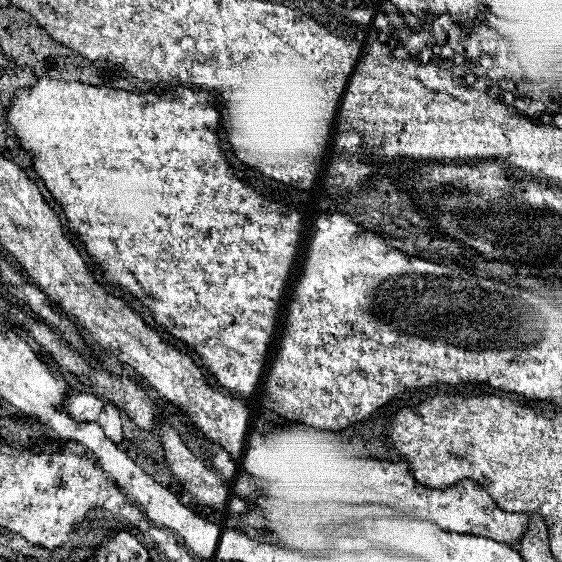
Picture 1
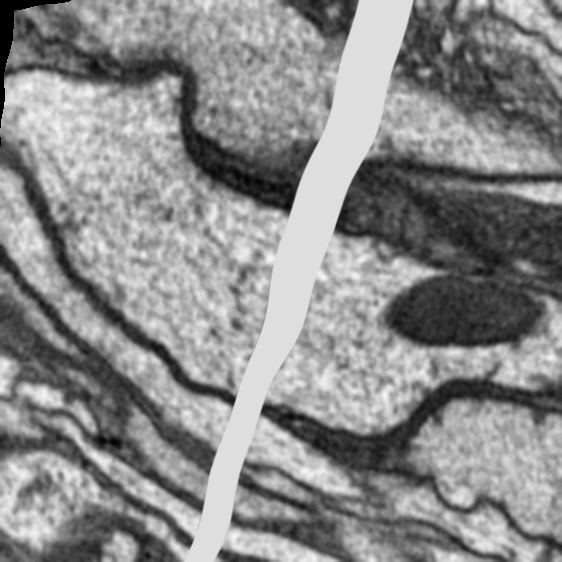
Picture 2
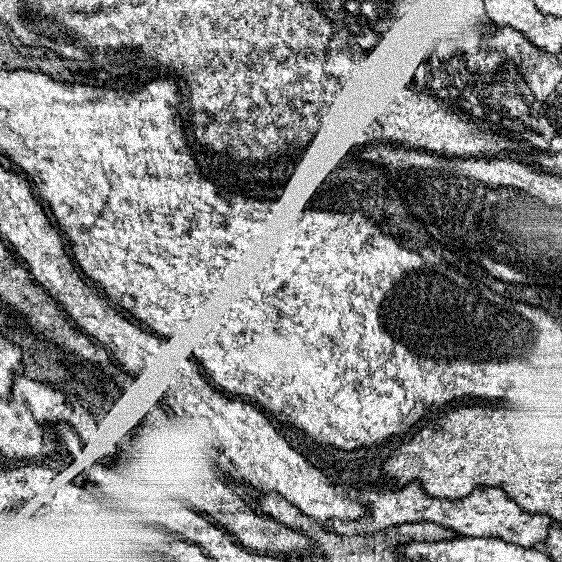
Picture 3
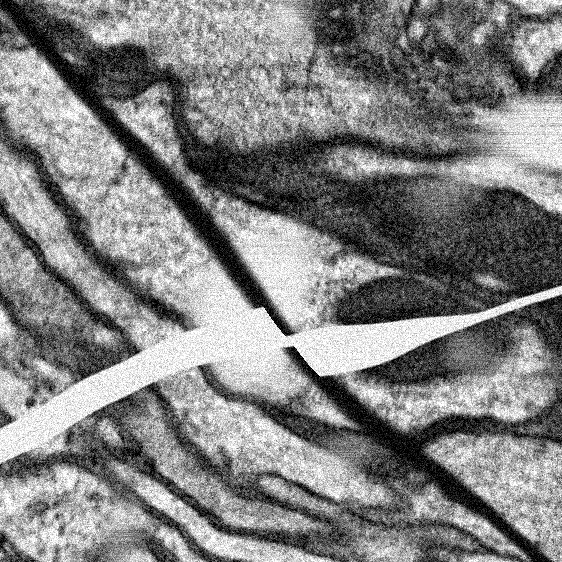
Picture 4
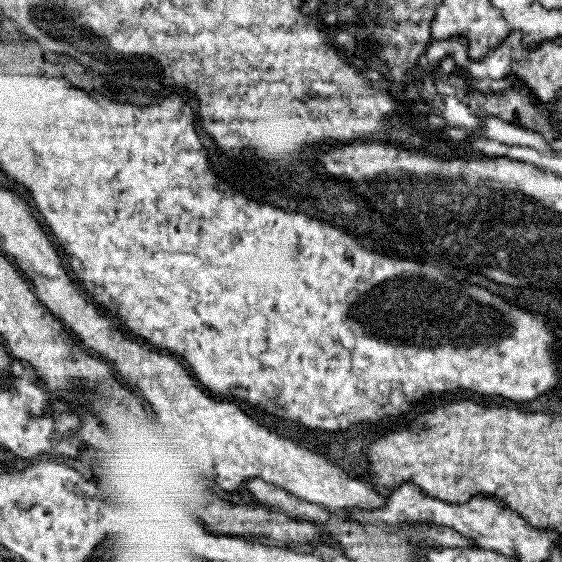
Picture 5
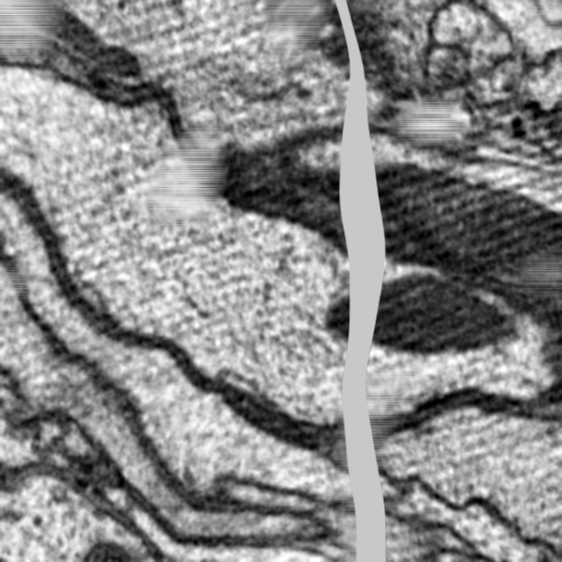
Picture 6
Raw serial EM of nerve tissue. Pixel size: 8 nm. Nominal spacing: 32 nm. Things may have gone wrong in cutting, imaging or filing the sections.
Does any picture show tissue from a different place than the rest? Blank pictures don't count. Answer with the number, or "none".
none

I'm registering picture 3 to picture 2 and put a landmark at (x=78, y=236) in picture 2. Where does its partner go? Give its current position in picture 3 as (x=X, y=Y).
(x=89, y=238)

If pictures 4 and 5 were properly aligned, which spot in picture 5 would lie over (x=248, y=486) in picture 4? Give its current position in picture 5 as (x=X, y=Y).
(x=233, y=488)

